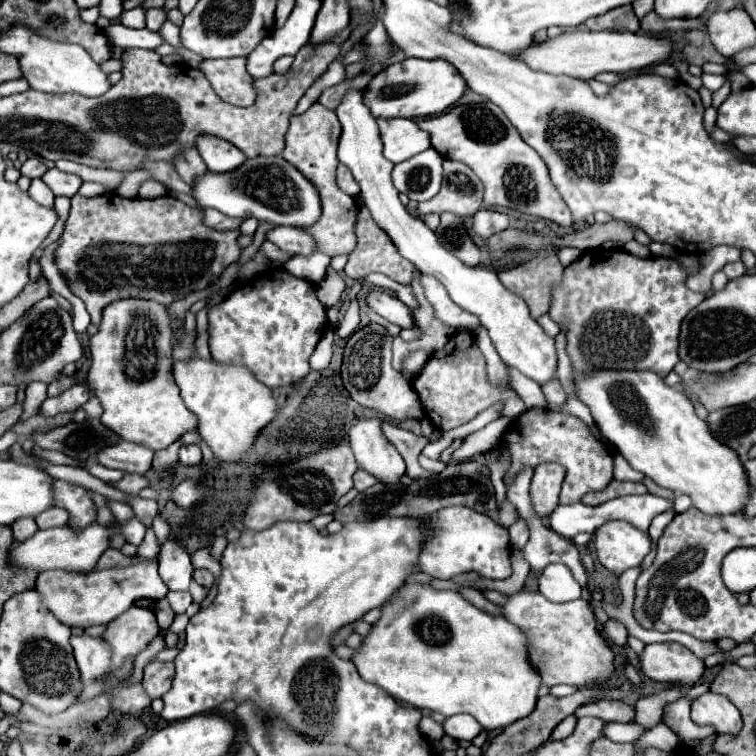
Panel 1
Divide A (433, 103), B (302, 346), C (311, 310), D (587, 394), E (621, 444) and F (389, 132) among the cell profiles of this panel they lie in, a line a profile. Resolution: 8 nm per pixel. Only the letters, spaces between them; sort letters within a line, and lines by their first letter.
A
B C
D E
F

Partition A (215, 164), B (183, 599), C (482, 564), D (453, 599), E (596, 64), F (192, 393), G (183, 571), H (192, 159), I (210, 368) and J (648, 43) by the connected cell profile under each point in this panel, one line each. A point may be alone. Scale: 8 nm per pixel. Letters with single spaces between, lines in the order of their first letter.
A
B
C
D
E J
F I
G
H

